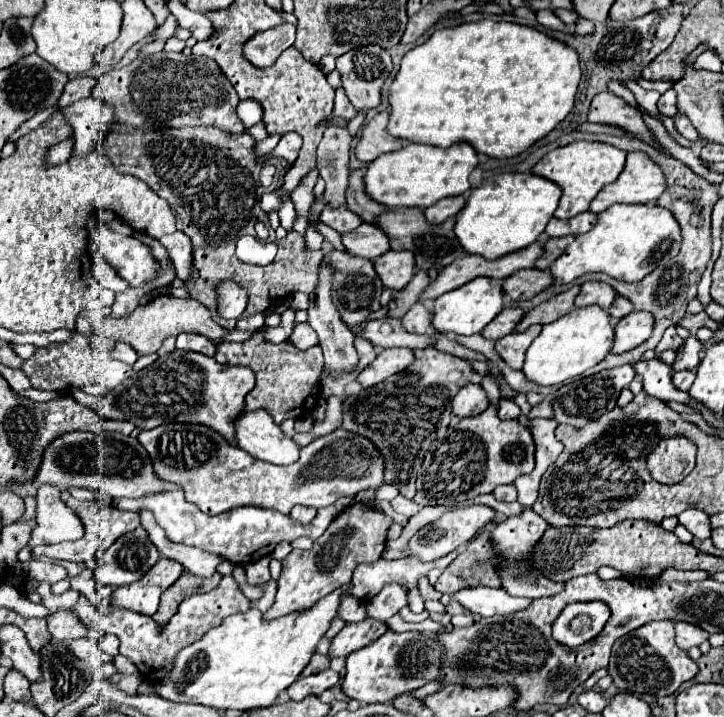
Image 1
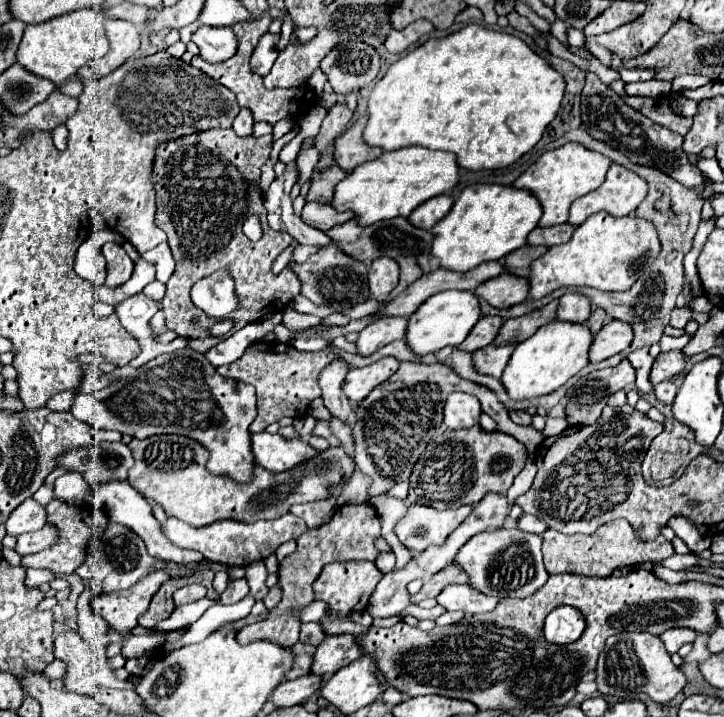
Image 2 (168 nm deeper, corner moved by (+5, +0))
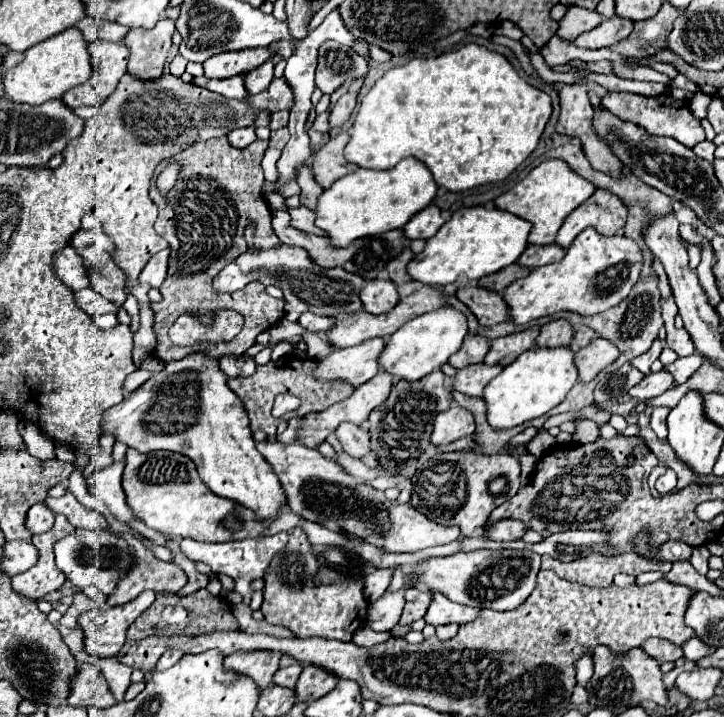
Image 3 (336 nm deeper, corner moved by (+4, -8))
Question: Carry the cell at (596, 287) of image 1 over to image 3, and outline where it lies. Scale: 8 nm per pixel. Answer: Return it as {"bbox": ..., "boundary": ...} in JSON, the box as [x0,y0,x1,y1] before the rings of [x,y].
{"bbox":[536,319,574,347],"boundary":[[[554,319],[546,325],[542,325],[542,331],[536,339],[536,345],[540,347],[558,347],[558,345],[570,345],[574,339],[572,323],[566,319]]]}

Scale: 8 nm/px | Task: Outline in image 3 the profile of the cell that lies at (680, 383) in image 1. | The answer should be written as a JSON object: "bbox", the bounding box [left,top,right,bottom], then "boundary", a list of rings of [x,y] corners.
{"bbox":[650,407,670,439],"boundary":[[[654,407],[654,411],[652,411],[650,427],[654,429],[654,433],[660,439],[666,439],[666,417],[668,417],[668,413],[670,413],[668,407]]]}

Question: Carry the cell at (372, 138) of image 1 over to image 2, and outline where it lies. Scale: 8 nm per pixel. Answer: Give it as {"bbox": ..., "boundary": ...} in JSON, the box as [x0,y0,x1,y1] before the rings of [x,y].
{"bbox":[333,117,383,171],"boundary":[[[359,117],[349,129],[345,129],[337,141],[335,141],[335,151],[333,151],[333,157],[335,157],[335,163],[345,169],[345,171],[351,171],[355,169],[357,165],[365,163],[365,161],[371,161],[371,159],[377,159],[383,151],[379,147],[369,147],[363,143],[361,135],[363,135],[363,129],[365,129],[365,123],[367,123],[367,117]]]}

